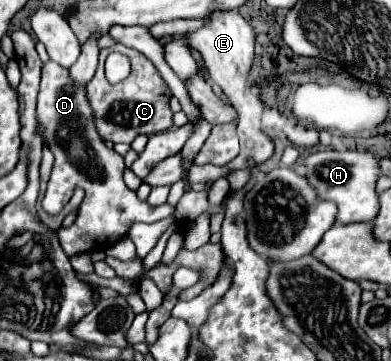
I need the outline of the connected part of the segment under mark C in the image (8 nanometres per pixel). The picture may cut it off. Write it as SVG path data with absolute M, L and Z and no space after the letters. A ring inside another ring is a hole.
M113 45L109 49L103 49L99 55L99 65L97 65L95 77L91 79L91 83L87 83L87 97L95 111L97 131L103 137L103 141L123 143L125 139L135 139L141 133L151 135L151 133L161 133L161 131L167 131L173 127L173 111L169 107L169 99L173 97L171 89L161 79L159 71L153 67L153 63L135 49L129 49L123 45ZM111 51L125 53L131 59L131 75L117 85L107 83L105 73L103 73L105 57Z

